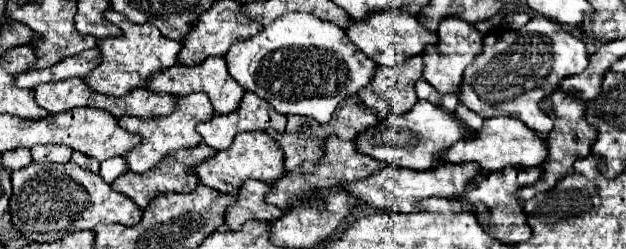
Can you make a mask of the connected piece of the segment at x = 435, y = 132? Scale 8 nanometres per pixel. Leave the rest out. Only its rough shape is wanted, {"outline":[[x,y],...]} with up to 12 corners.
{"outline":[[426,100],[354,140],[358,152],[410,170],[470,130]]}

